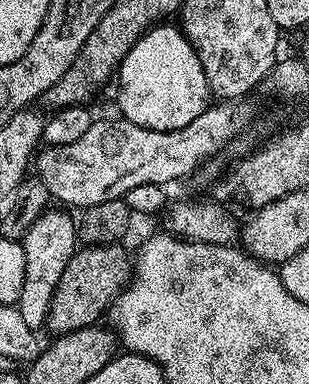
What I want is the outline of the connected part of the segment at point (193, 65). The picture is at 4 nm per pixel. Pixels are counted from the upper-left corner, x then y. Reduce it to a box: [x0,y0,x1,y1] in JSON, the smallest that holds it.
[119,23,211,131]

